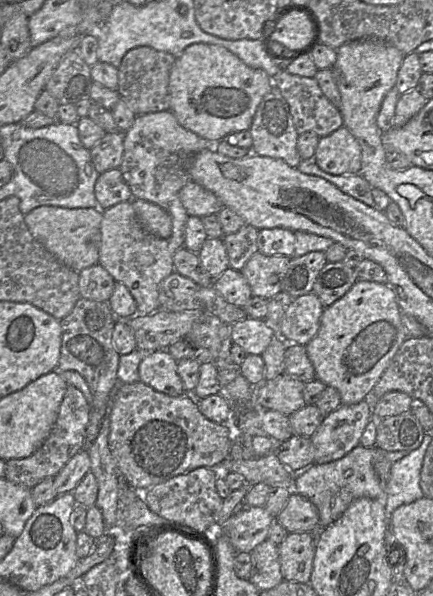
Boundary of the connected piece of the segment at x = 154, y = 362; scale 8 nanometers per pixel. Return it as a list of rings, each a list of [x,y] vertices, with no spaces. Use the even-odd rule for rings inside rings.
[[[167,350],[146,353],[138,368],[140,381],[154,390],[176,397],[186,394],[177,373],[177,361]]]

